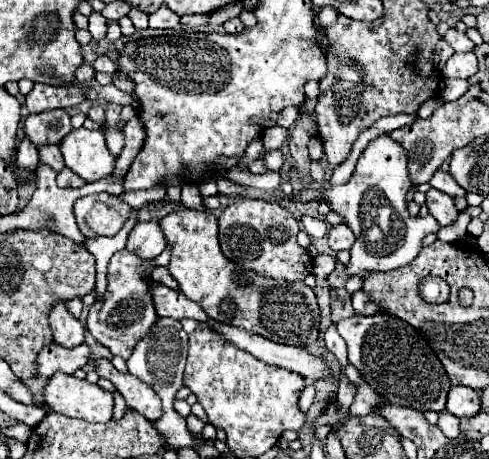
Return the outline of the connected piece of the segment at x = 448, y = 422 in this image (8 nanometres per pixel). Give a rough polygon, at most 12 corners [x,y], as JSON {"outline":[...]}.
{"outline":[[440,413],[438,427],[450,439],[460,435],[460,419]]}

